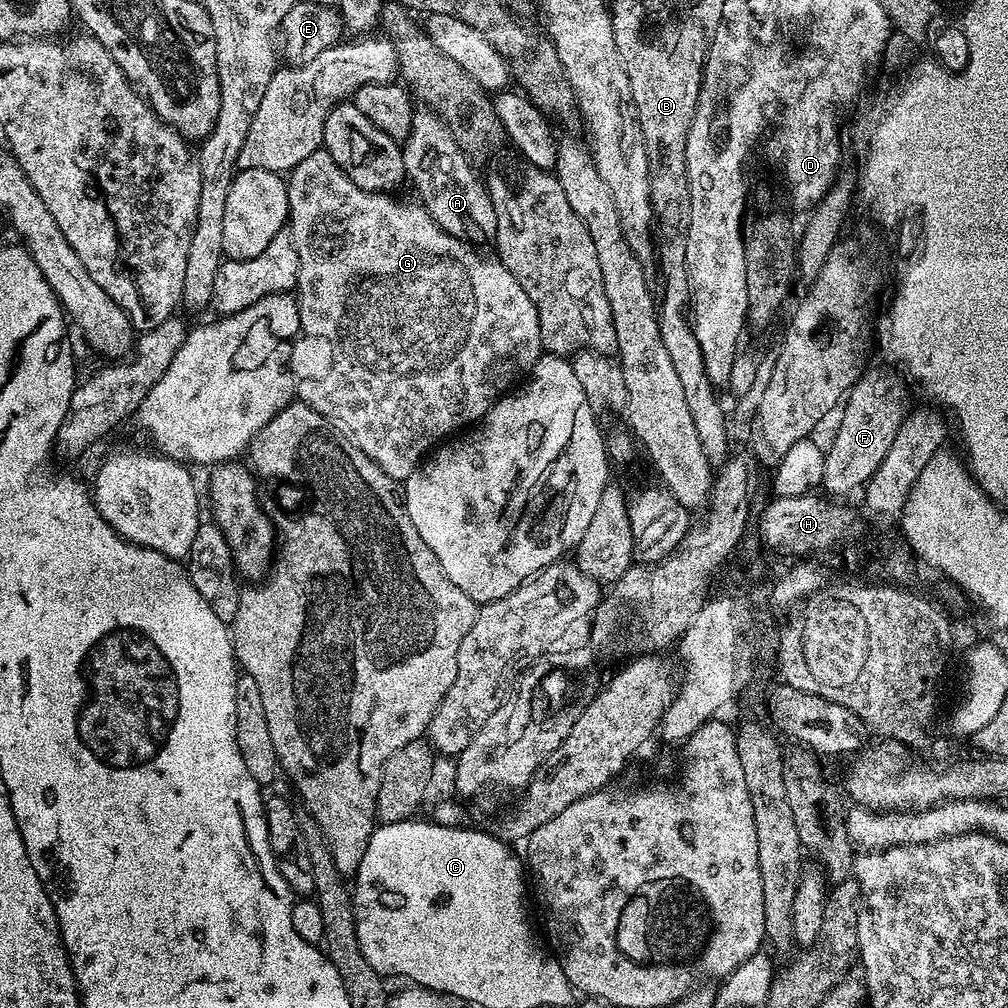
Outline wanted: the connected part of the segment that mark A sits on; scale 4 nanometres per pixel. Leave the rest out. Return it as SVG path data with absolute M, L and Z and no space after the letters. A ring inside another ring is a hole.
M431 110L413 111L412 130L402 151L407 179L416 183L419 199L437 226L464 244L491 245L498 230L491 191L480 181L479 174L472 169L473 161L456 145L454 134L450 134L442 118Z

